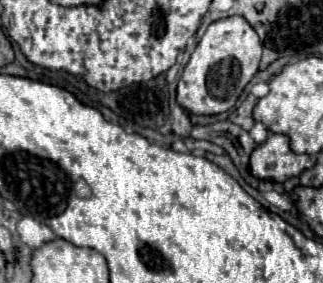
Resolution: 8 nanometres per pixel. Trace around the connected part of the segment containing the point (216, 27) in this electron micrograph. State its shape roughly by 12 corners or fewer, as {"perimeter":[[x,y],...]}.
{"perimeter":[[241,16],[197,42],[177,102],[221,114],[259,70],[261,40]]}

